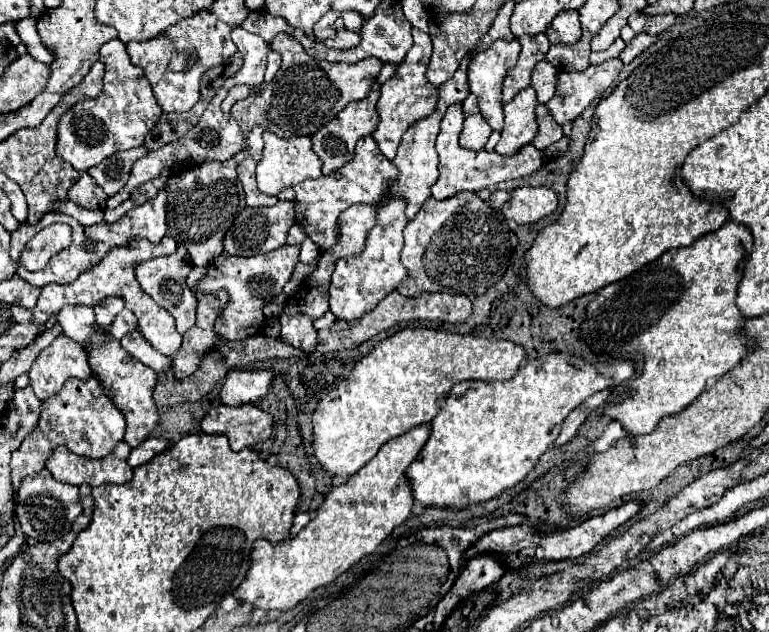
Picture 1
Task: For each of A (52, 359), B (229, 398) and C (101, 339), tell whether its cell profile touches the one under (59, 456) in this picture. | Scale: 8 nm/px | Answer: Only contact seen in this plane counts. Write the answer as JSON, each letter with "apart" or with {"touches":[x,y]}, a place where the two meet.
{"A":"apart","B":"apart","C":{"touches":[127,444]}}

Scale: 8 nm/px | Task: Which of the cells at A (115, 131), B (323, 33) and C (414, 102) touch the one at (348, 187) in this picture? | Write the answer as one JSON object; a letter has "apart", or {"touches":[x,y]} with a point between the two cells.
{"A":"apart","B":"apart","C":{"touches":[380,149]}}

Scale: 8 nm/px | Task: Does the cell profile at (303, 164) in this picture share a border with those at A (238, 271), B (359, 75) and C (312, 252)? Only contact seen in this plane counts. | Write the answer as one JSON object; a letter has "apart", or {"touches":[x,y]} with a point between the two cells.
{"A":"apart","B":{"touches":[279,135]},"C":"apart"}

